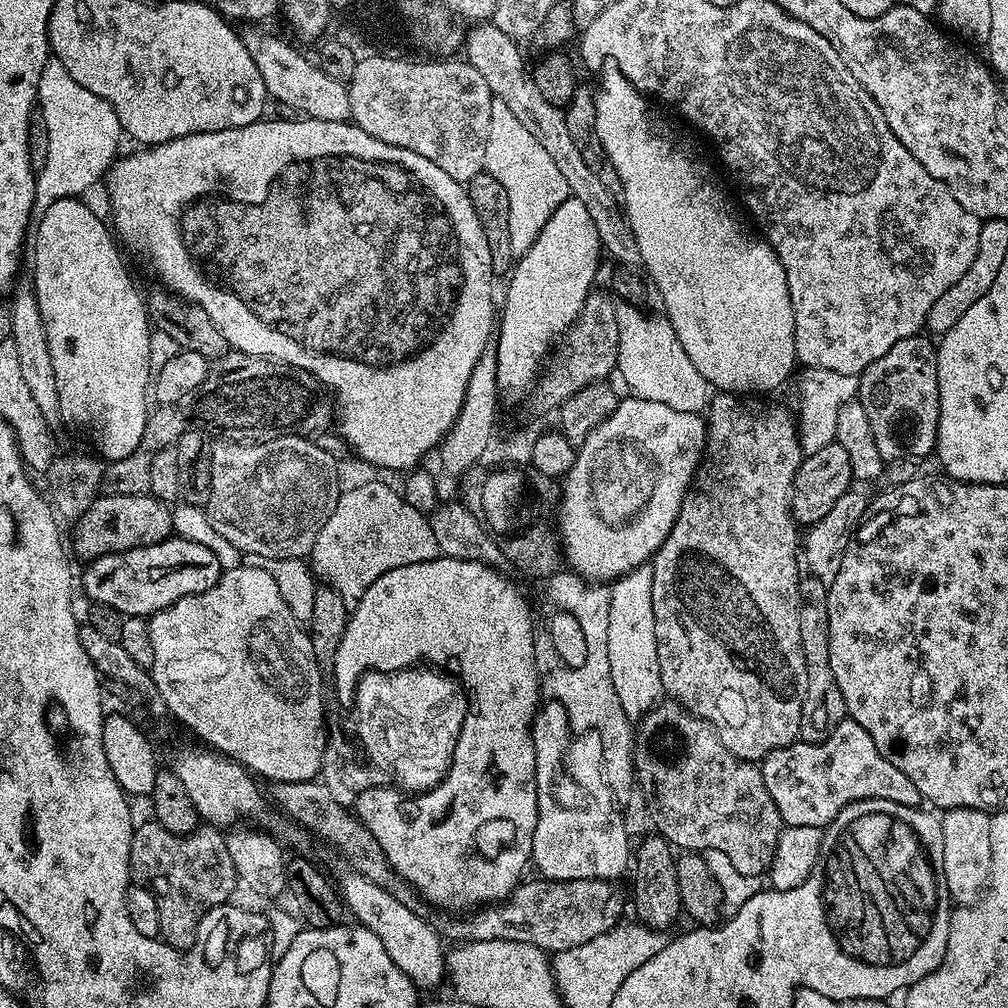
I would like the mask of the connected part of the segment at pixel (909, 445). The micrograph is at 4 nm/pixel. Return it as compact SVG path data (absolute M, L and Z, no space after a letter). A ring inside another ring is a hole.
M924 334L902 338L902 342L894 342L878 362L858 377L858 399L862 410L866 410L878 454L886 464L904 457L933 455L940 417L940 391L936 369L937 345L931 342Z

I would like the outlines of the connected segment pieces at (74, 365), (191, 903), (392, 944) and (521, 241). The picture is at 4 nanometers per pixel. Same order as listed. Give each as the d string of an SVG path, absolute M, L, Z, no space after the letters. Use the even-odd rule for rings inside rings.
M73 198L71 200L63 200L62 202L54 202L54 206L50 206L49 208L43 209L42 215L44 216L40 220L40 225L35 225L34 228L34 236L36 232L36 269L32 272L32 277L30 277L31 283L34 285L36 289L36 297L38 298L38 306L42 310L42 318L44 319L44 325L46 326L46 342L50 342L50 362L54 362L54 378L58 378L58 406L60 407L60 418L61 421L66 425L69 424L72 428L81 428L82 431L85 432L86 435L89 436L90 439L96 443L95 451L99 453L101 457L105 461L111 462L113 460L117 460L118 458L126 458L130 454L134 454L134 450L138 446L138 442L142 442L142 434L146 430L146 422L148 415L150 413L150 405L148 406L148 400L150 404L150 381L154 376L154 369L150 366L150 338L153 334L153 329L150 327L150 319L148 314L148 309L145 308L145 297L140 296L140 292L136 289L136 284L132 281L132 276L128 273L128 268L124 265L124 260L120 257L121 249L118 247L117 241L114 239L114 232L111 227L107 223L104 224L100 221L100 216L95 212L92 208L87 208L84 205L85 201L80 198Z
M148 818L145 824L137 823L132 829L128 871L135 887L149 888L158 902L158 919L162 922L159 939L171 948L184 952L196 945L200 938L202 918L212 908L227 904L233 899L232 891L238 888L234 861L230 859L230 850L226 850L225 833L215 826L200 826L194 832L171 832L166 830L154 818Z
M344 870L338 879L338 891L345 909L353 916L359 927L370 930L386 946L386 954L390 954L390 962L416 983L417 989L436 988L445 983L444 967L445 947L442 937L431 923L427 924L415 911L415 907L403 904L394 894L382 890L382 886L374 886L370 878L362 878L362 874ZM442 945L442 947L440 946Z
M493 99L490 106L490 134L486 134L486 158L484 171L490 173L506 189L510 198L510 246L513 253L522 254L536 241L542 226L554 214L562 202L569 199L568 183L558 171L558 166L550 159L550 154L542 150L542 145L534 139L534 134L514 118L506 102Z

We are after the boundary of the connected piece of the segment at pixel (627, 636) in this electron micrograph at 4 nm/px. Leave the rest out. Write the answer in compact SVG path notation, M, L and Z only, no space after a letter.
M651 563L627 572L611 585L608 657L610 678L625 717L639 718L661 703L664 687L658 670L658 642L654 638Z

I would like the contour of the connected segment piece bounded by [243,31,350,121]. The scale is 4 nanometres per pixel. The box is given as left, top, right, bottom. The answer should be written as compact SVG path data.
M264 32L243 33L246 50L266 82L269 97L285 109L293 108L293 113L309 120L343 120L350 117L350 100L347 87L341 81L322 74L322 70L311 59L299 52L295 43L287 44L276 36L267 36Z

